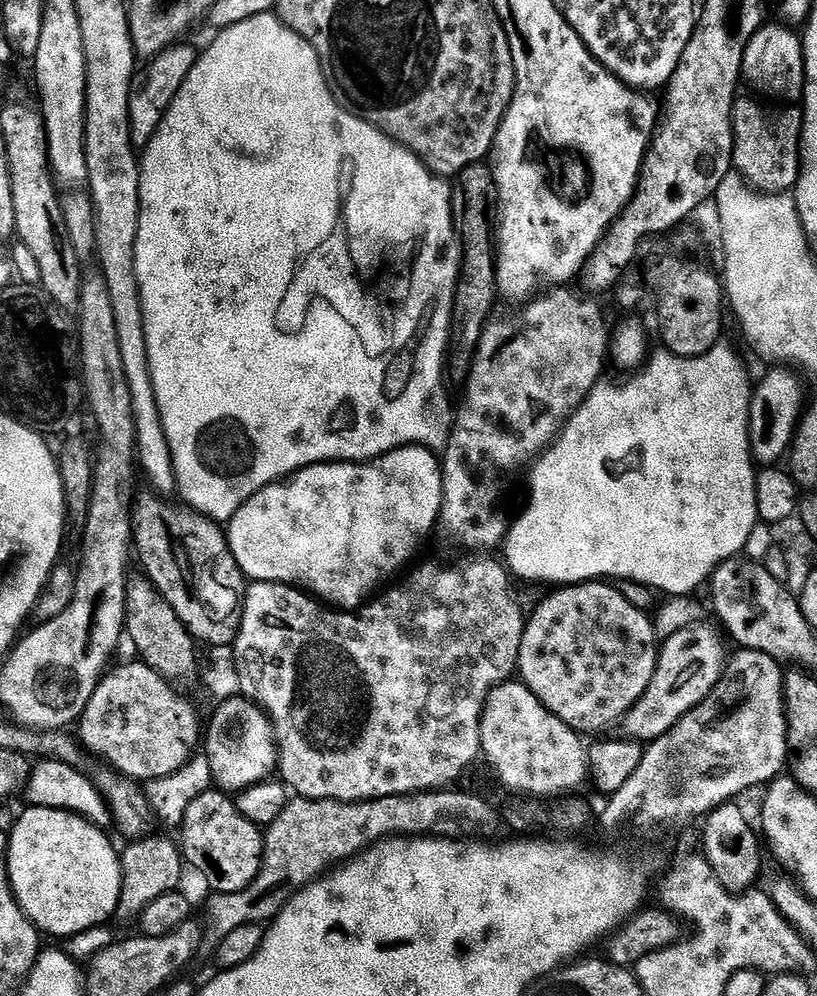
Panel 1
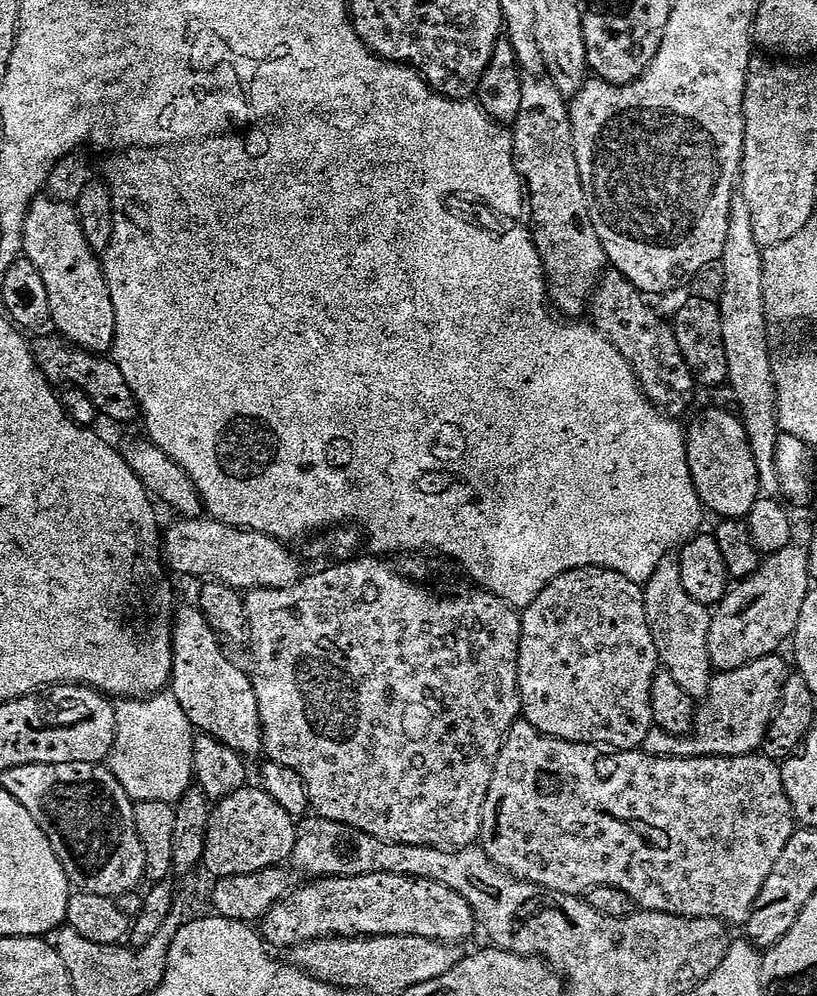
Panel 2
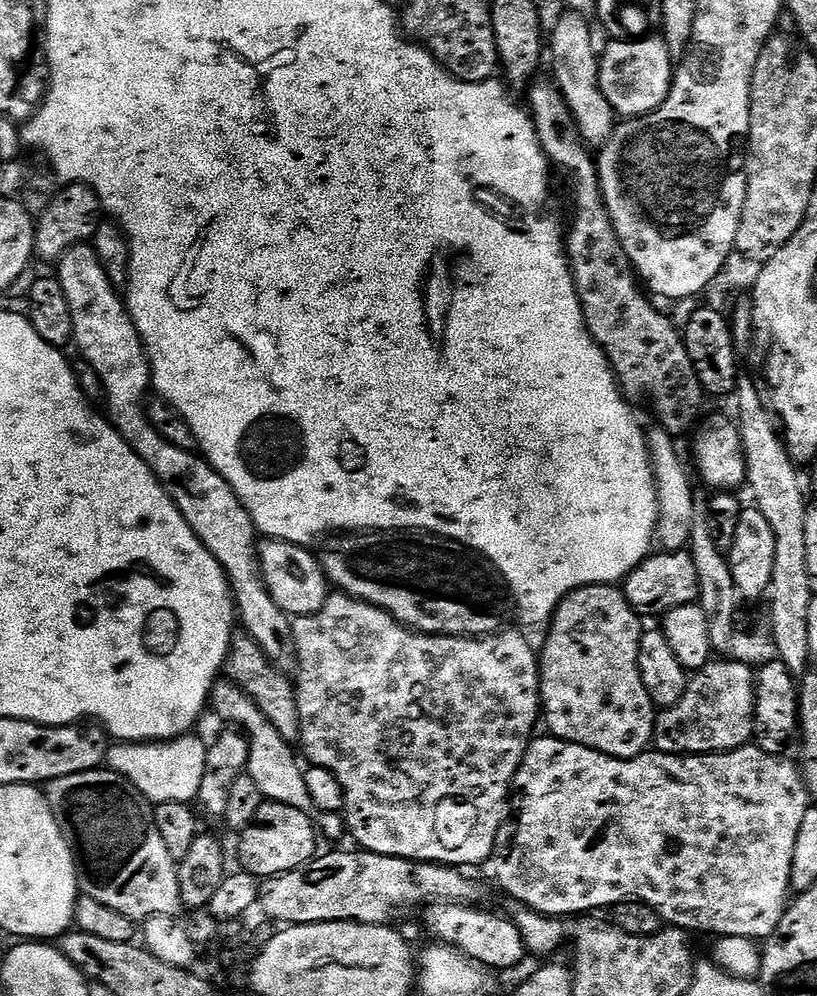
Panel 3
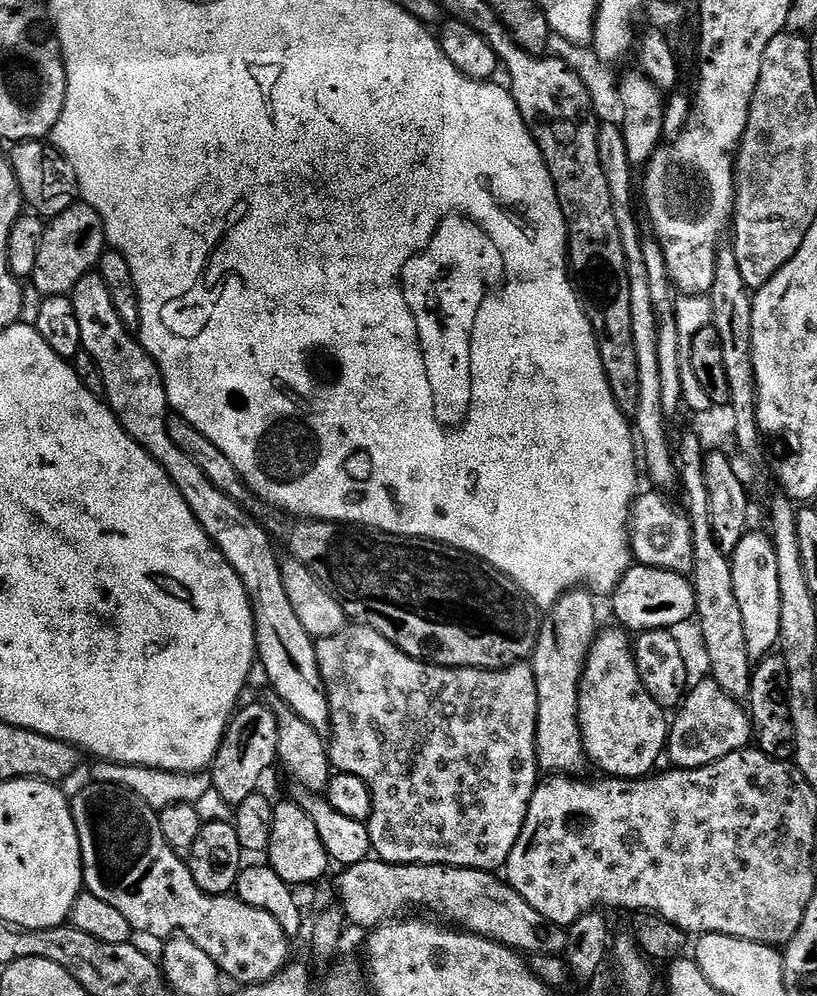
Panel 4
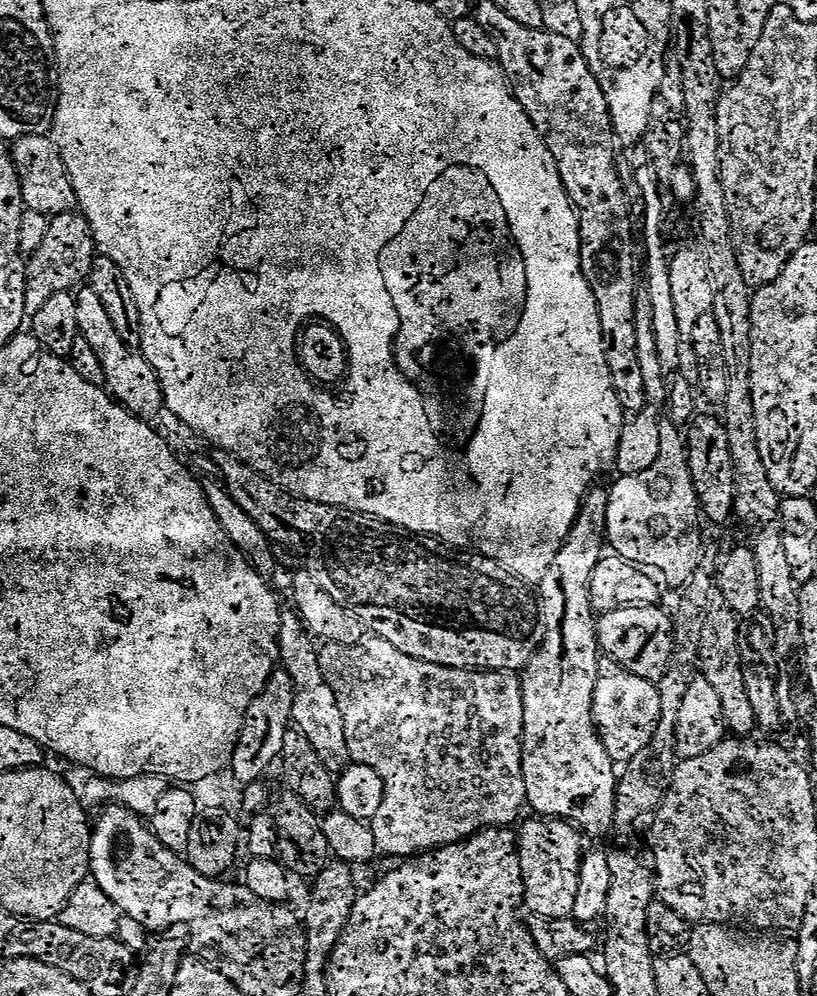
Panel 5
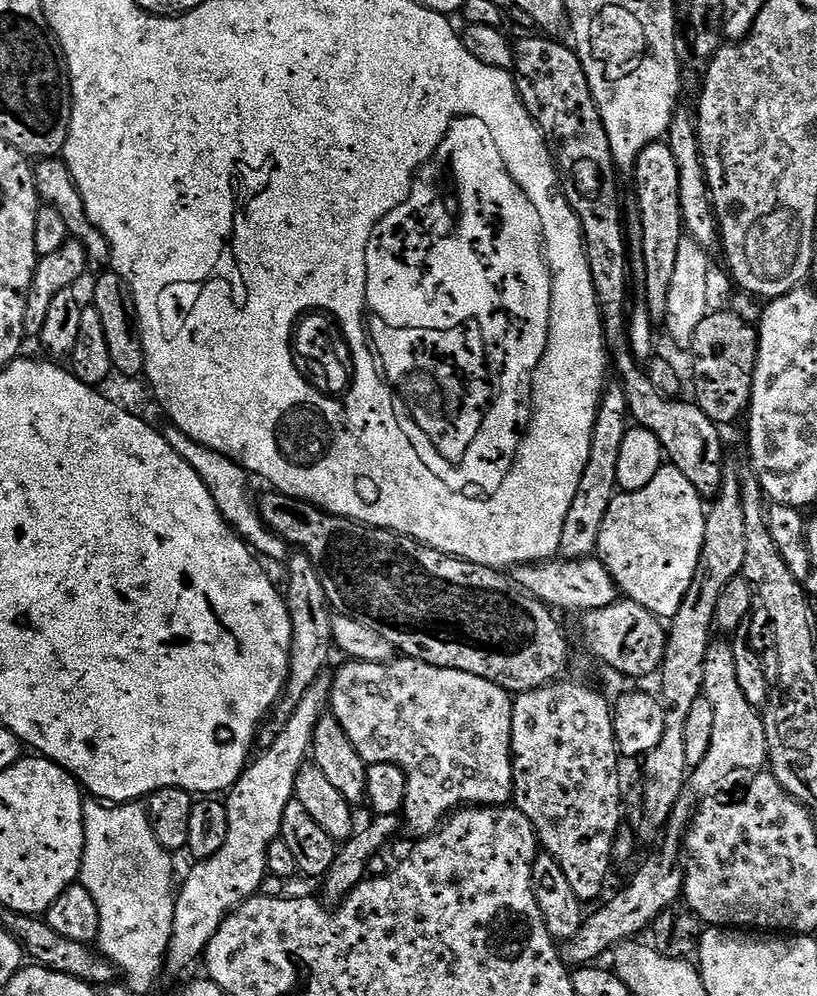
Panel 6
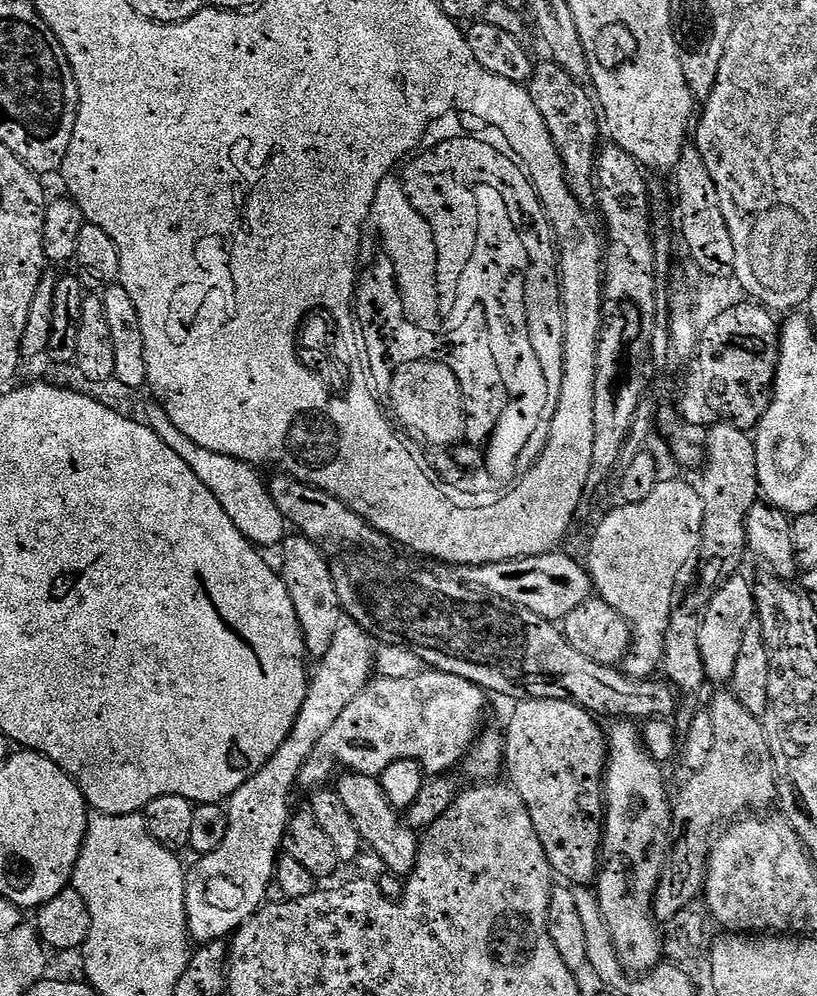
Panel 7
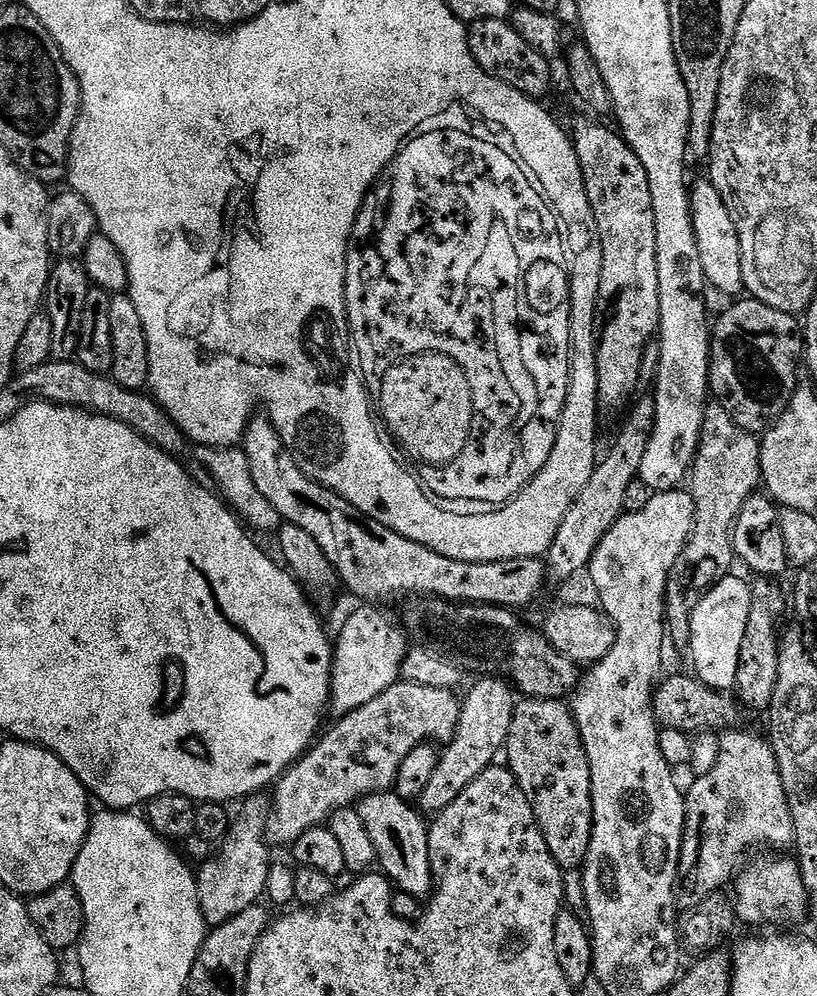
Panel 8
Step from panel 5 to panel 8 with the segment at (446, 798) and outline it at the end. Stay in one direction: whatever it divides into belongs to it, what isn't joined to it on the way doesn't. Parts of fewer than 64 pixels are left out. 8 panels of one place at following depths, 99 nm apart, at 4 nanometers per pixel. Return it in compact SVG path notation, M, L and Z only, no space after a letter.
M398 682L390 686L390 690L378 694L374 702L366 702L366 706L354 710L348 716L339 717L335 721L336 725L328 733L325 731L314 746L276 781L276 797L271 797L268 817L267 835L271 843L291 846L298 838L302 838L302 834L306 834L306 830L327 825L328 819L338 810L351 808L366 796L389 791L396 783L398 766L402 766L410 750L420 744L448 742L452 739L459 724L461 708L461 701L456 695L455 691L446 688Z

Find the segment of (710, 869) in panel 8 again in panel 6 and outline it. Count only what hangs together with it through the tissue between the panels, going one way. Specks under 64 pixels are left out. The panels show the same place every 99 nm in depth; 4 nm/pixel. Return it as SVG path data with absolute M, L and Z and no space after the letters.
M713 642L708 647L703 699L708 700L710 706L714 706L714 738L710 738L710 750L706 750L706 758L702 758L702 762L691 769L682 794L670 814L667 826L664 827L656 857L646 861L637 870L632 885L625 892L618 893L613 900L605 899L599 905L601 908L580 925L578 934L574 934L572 940L563 941L559 945L560 956L573 969L595 965L599 956L607 957L617 944L639 937L639 932L641 935L652 920L662 914L662 910L673 907L681 899L685 874L685 869L680 868L679 864L680 856L682 860L682 841L700 801L711 797L715 793L712 791L735 768L760 770L769 763L764 718L754 706L750 706L750 702L746 702L746 694L742 694L742 686L738 686L731 643Z

